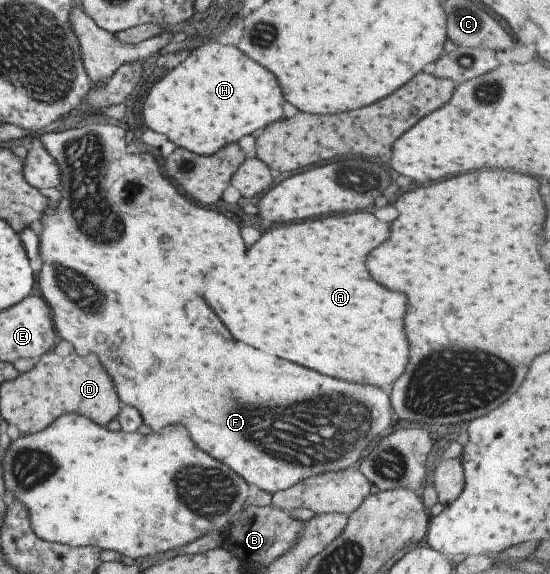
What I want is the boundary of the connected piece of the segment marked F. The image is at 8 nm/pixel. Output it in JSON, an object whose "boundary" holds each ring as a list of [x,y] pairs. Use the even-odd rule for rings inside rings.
{"boundary":[[[90,121],[88,125],[81,128],[42,133],[32,139],[38,139],[43,144],[46,152],[50,154],[54,162],[57,162],[60,174],[62,174],[60,186],[58,186],[58,192],[60,192],[58,204],[50,214],[42,214],[42,217],[39,218],[40,239],[38,240],[37,255],[42,258],[43,264],[38,271],[38,290],[51,310],[52,324],[56,334],[62,340],[70,342],[78,356],[86,356],[90,352],[98,356],[100,364],[104,366],[104,370],[108,372],[108,376],[114,382],[114,390],[116,390],[120,402],[134,406],[142,416],[142,424],[146,424],[152,432],[158,432],[170,424],[182,424],[190,432],[194,444],[200,450],[208,452],[212,458],[226,464],[247,484],[254,484],[256,488],[270,494],[286,490],[297,482],[314,475],[352,467],[352,464],[358,460],[360,452],[368,446],[372,438],[378,436],[390,424],[392,408],[388,404],[388,396],[376,386],[366,386],[366,384],[362,386],[362,384],[352,384],[352,382],[342,382],[342,380],[336,380],[330,376],[322,376],[314,370],[302,368],[298,364],[292,364],[292,362],[276,358],[276,356],[268,356],[246,344],[236,342],[234,338],[230,338],[228,330],[220,324],[220,320],[212,314],[212,310],[200,298],[200,292],[198,292],[200,282],[174,282],[174,278],[178,276],[178,268],[186,270],[190,276],[194,276],[194,272],[202,272],[206,266],[204,260],[208,260],[206,252],[214,252],[212,250],[214,244],[242,244],[236,224],[232,220],[224,218],[220,212],[206,210],[206,208],[190,202],[188,198],[184,198],[176,190],[176,186],[171,181],[168,182],[169,178],[164,178],[152,153],[144,151],[140,154],[128,154],[124,132],[120,127],[107,124],[105,121]],[[96,172],[98,172],[98,188],[94,192],[94,174]]]}

